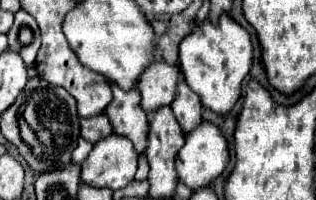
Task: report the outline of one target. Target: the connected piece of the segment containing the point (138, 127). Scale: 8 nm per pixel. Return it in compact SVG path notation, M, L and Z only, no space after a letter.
M111 84L111 88L113 88L113 100L107 106L105 114L113 124L113 132L129 138L137 154L143 154L147 150L149 118L147 112L139 106L141 94L139 90L129 90L129 92L119 90L119 86L115 84Z

